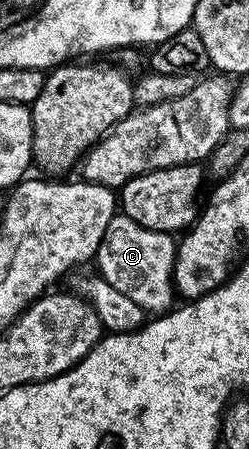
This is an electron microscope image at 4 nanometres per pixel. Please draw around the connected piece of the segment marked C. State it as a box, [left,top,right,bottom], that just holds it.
[95,215,178,315]

